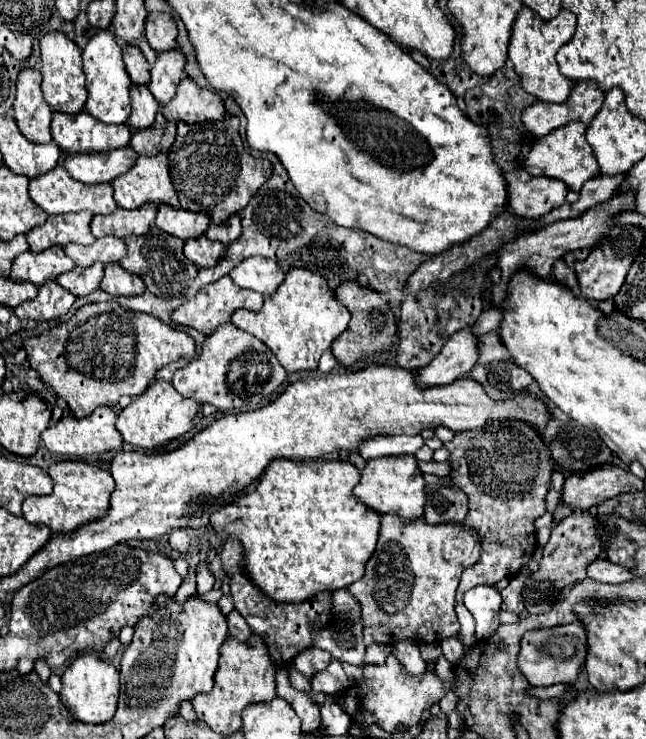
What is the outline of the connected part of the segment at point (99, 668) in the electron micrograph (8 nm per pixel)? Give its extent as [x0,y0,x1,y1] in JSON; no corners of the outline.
[61,653,119,723]

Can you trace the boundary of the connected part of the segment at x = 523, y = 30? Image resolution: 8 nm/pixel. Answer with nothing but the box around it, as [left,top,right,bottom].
[509,7,577,103]

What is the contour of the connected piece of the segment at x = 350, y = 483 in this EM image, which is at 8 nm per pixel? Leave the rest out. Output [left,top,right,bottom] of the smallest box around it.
[211,459,381,603]

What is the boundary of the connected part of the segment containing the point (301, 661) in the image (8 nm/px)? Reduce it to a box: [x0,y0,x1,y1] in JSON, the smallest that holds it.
[293,647,331,679]

